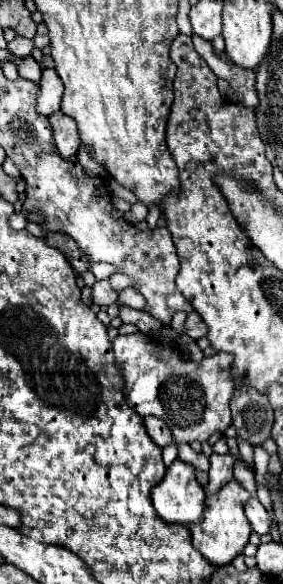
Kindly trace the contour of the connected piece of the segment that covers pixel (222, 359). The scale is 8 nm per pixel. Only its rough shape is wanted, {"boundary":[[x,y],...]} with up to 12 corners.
{"boundary":[[113,339],[125,399],[177,443],[231,425],[229,353]]}

